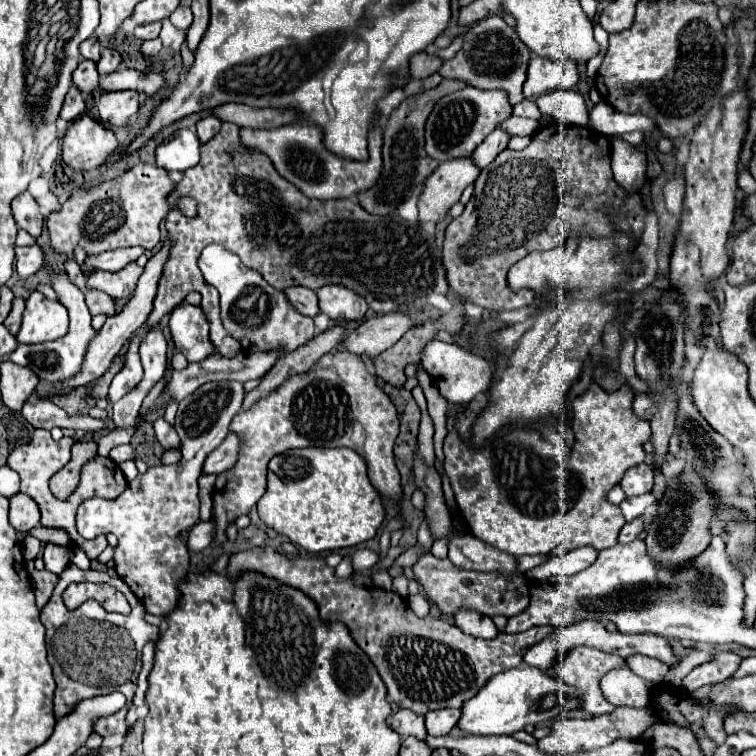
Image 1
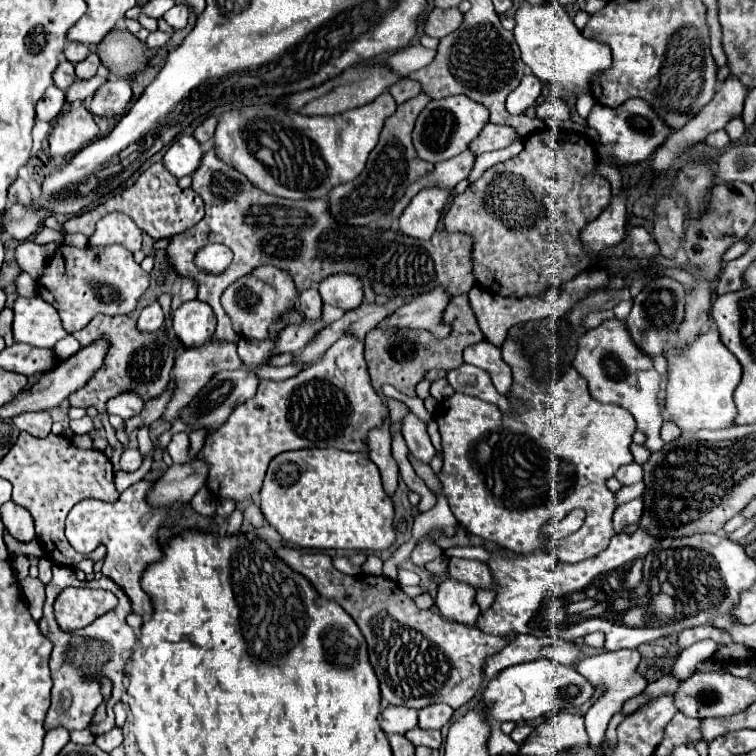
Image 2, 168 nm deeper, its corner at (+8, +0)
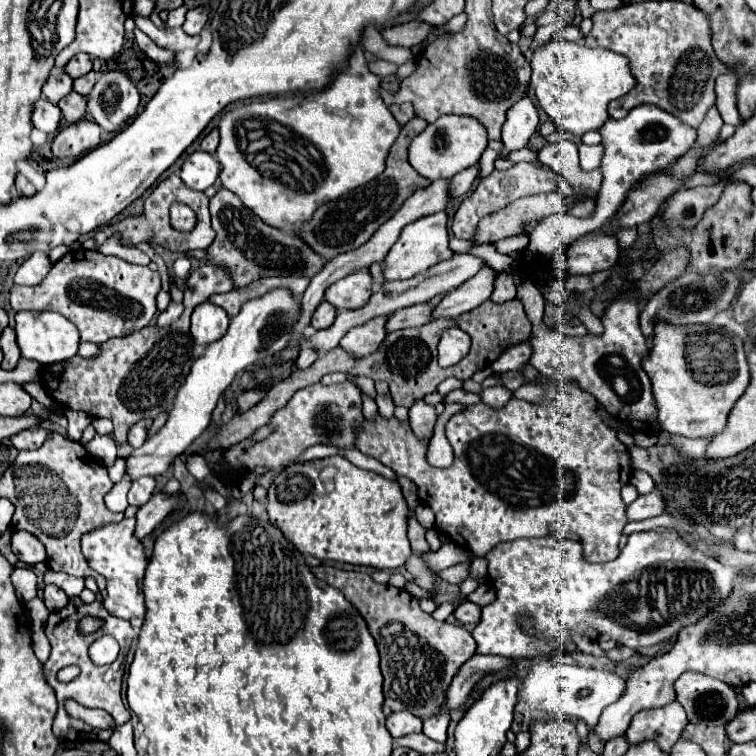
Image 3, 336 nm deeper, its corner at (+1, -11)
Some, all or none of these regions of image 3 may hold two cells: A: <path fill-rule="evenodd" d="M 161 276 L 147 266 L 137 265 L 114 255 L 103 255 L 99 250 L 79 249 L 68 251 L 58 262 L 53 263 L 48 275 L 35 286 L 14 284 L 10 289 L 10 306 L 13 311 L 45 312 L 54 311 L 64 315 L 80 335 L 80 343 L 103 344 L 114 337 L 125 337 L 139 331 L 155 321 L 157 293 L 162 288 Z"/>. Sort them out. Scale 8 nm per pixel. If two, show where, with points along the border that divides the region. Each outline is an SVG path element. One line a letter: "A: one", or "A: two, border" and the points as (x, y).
A: one

